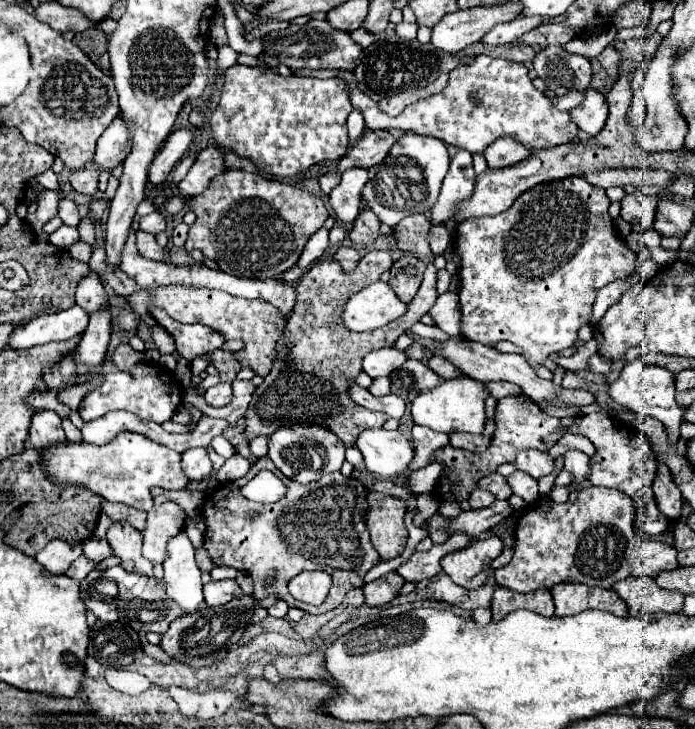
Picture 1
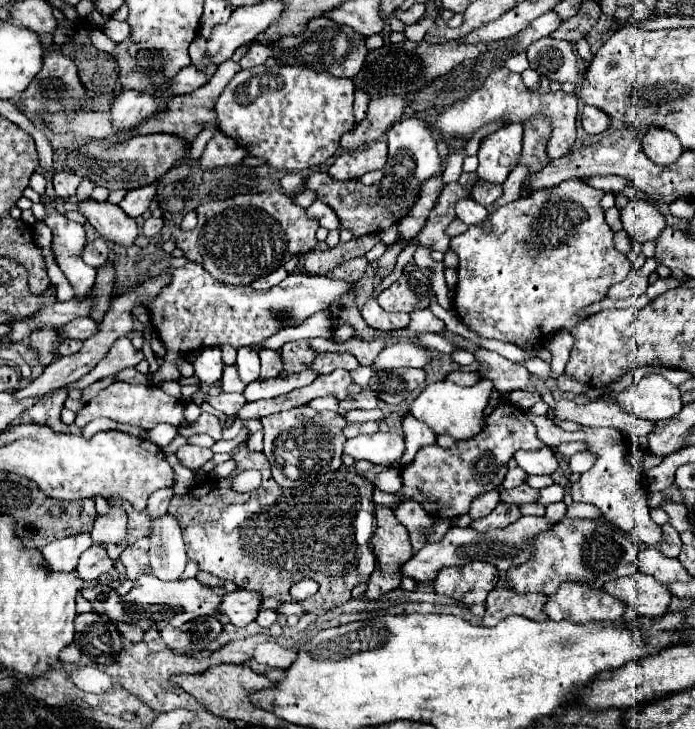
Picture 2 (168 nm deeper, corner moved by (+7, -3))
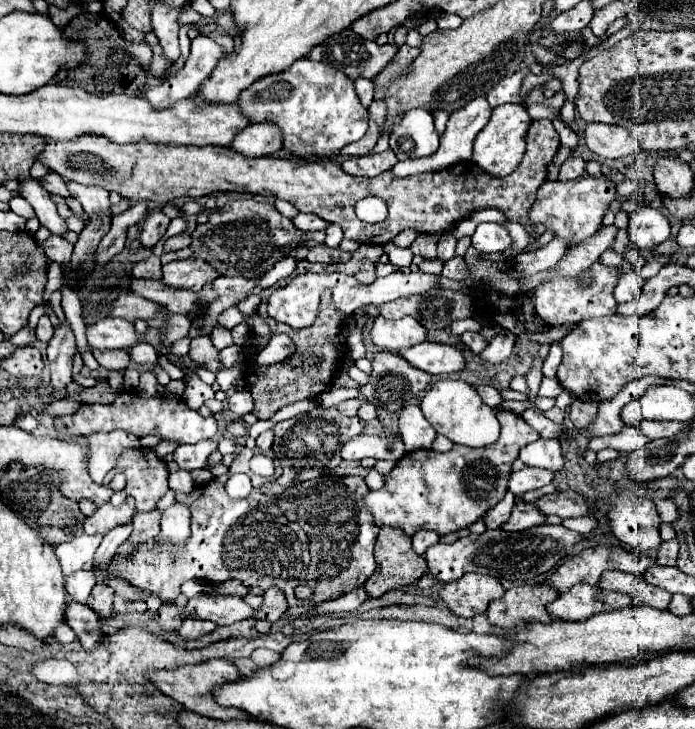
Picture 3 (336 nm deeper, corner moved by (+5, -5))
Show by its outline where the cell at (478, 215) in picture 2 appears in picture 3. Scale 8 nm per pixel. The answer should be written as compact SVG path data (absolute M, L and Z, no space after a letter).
M482 222L476 226L472 234L472 246L478 252L504 252L506 248L510 248L510 244L512 244L512 238L504 224Z

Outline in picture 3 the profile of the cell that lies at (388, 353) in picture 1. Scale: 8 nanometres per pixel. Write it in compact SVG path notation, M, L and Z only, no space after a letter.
M422 342L400 352L400 356L414 368L422 368L428 374L450 374L464 368L462 350L456 346Z

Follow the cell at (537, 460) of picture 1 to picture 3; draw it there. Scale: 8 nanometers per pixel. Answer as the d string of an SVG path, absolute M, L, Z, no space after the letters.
M536 440L534 444L528 444L520 450L520 460L526 466L536 466L536 468L546 468L552 472L562 470L564 466L564 456L560 450L560 442L556 440Z

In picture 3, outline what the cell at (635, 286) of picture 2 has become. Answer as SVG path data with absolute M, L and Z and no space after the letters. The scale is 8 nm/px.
M630 270L626 274L620 276L616 288L614 288L614 298L618 304L624 304L624 302L634 302L640 294L642 294L642 286L644 286L644 280L640 278L638 270Z

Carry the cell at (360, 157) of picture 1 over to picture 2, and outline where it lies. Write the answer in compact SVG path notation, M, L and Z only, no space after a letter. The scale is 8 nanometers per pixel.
M374 142L372 146L360 150L360 152L344 152L334 160L334 164L328 168L330 176L336 180L352 180L360 178L362 174L370 170L380 170L386 164L388 146L386 142Z

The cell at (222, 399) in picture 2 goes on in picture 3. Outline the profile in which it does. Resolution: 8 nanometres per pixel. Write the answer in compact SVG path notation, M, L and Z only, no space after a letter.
M242 390L242 392L234 392L228 396L228 408L236 414L236 416L244 416L248 412L252 412L254 408L254 400L252 400L252 394L248 390Z

